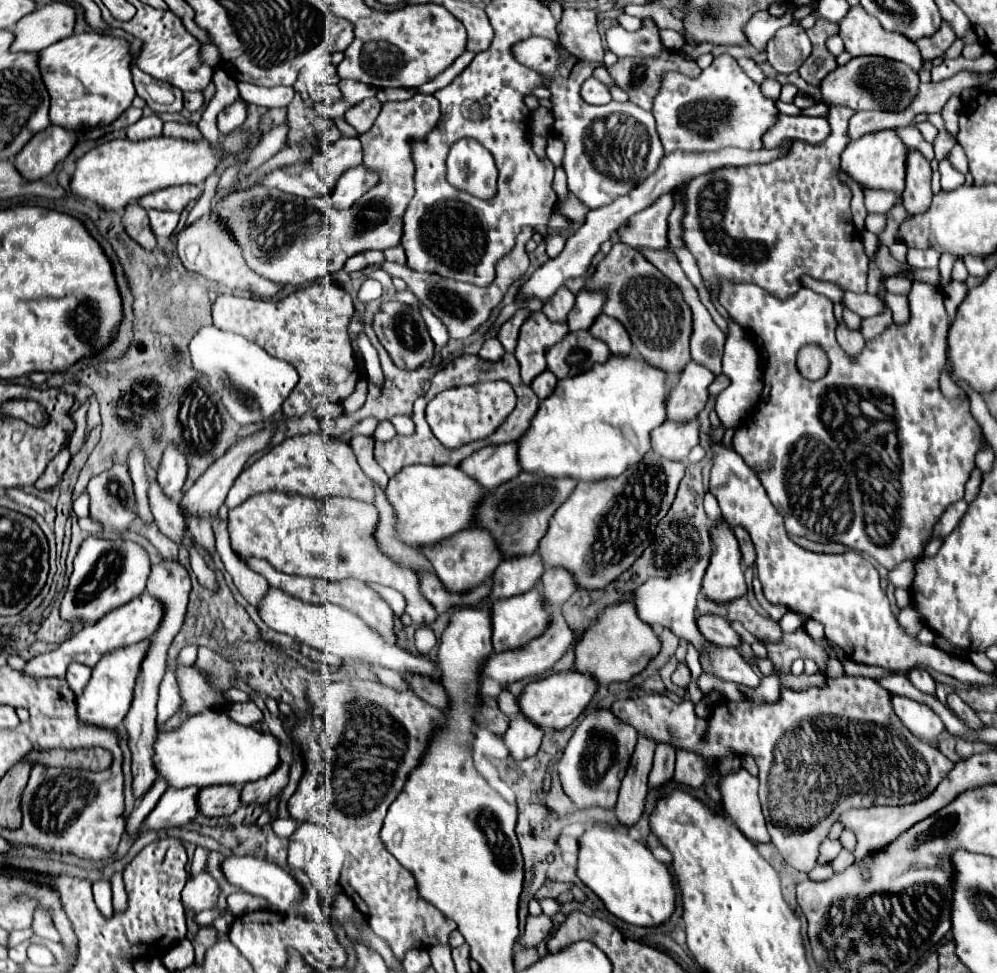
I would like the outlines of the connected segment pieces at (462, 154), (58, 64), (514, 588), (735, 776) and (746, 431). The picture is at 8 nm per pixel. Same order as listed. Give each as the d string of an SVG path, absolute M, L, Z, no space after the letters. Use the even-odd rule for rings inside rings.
M459 139L451 145L446 159L446 179L461 191L479 199L497 193L497 167L491 153L473 139Z
M99 33L71 35L39 51L41 79L45 81L45 89L49 89L51 101L51 125L69 131L89 131L113 123L113 119L117 119L135 97L129 61L127 41Z
M537 553L503 559L501 565L493 571L491 599L507 599L515 595L523 595L533 589L543 575L545 567Z
M739 769L737 773L723 775L719 779L719 791L723 799L723 807L733 819L733 823L755 843L771 841L765 817L761 813L761 803L757 797L759 777L753 777L747 769Z
M913 281L913 287L911 287L907 299L909 299L907 323L889 325L883 333L879 333L867 341L865 351L855 361L849 361L845 357L843 349L839 347L839 343L835 341L837 321L833 317L833 303L825 295L819 295L819 293L803 287L793 297L781 301L757 285L731 285L731 283L721 285L721 295L719 295L719 303L729 311L733 321L737 321L745 329L745 333L753 339L755 345L759 345L759 355L761 355L761 361L765 363L763 365L765 389L761 395L761 403L757 407L757 411L751 415L749 423L737 427L737 431L733 435L733 449L745 459L745 463L751 469L763 469L763 473L759 473L759 479L761 479L771 503L777 507L777 511L787 521L789 535L801 535L809 541L821 541L821 543L843 543L845 547L851 547L851 549L857 549L857 551L863 551L863 553L875 557L889 571L895 569L895 565L905 559L921 557L921 545L923 545L923 541L925 543L929 541L933 525L939 521L943 511L951 503L963 499L965 483L967 483L969 473L975 465L975 455L977 455L979 437L981 437L981 429L969 413L969 403L949 401L939 391L939 375L945 367L945 343L947 343L947 329L949 329L949 315L943 305L943 289L937 285L931 285L931 283ZM805 345L821 347L829 359L827 375L817 381L805 379L797 369L797 353Z

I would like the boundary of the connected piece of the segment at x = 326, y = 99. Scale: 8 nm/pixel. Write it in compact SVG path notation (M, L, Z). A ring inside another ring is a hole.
M321 85L321 87L317 87L317 89L313 91L311 99L323 101L323 103L335 103L335 101L343 99L343 95L341 95L339 85Z

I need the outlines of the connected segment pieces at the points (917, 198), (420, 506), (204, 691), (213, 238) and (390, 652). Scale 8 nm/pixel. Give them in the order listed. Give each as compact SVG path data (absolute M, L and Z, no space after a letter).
M907 151L907 177L905 177L905 191L901 201L909 215L923 213L931 205L931 165L929 161L917 151Z
M411 465L389 479L385 497L391 503L397 517L397 539L413 549L425 549L445 537L459 533L473 521L473 507L481 501L481 495L489 493L481 489L459 467L449 465Z
M181 667L177 669L177 679L181 687L181 697L187 713L201 713L205 709L219 709L223 703L221 691L213 691L207 685L205 675L195 667Z
M205 213L193 225L187 225L177 233L177 255L189 271L199 273L231 289L241 289L265 297L273 297L283 289L283 285L277 285L267 277L259 277L245 265L245 259L241 257L241 245L233 241L233 235L229 233L229 229L225 229L225 225L221 225L221 221L217 221L215 213Z
M269 589L269 593L263 597L261 605L259 605L259 613L261 619L275 631L287 633L293 639L299 639L301 643L315 647L319 651L327 651L333 653L341 659L353 661L353 659L365 659L369 663L377 663L383 667L389 667L397 673L405 673L405 671L413 671L413 673L421 673L421 675L429 675L437 679L437 671L433 667L433 661L427 661L423 657L415 657L411 653L407 653L405 649L399 649L397 645L389 645L385 643L371 627L367 627L357 615L349 613L347 609L341 609L339 605L333 603L325 603L325 605L307 605L295 597L289 597L287 593L281 593L279 589Z

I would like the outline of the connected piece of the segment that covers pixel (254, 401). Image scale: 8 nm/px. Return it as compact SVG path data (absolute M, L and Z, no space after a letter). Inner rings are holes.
M213 325L203 327L191 339L189 351L193 367L207 375L211 387L221 395L221 401L239 425L263 423L275 417L299 379L297 371L287 361L269 357L269 353L265 353L259 345L253 345L253 341L237 333L221 331Z

